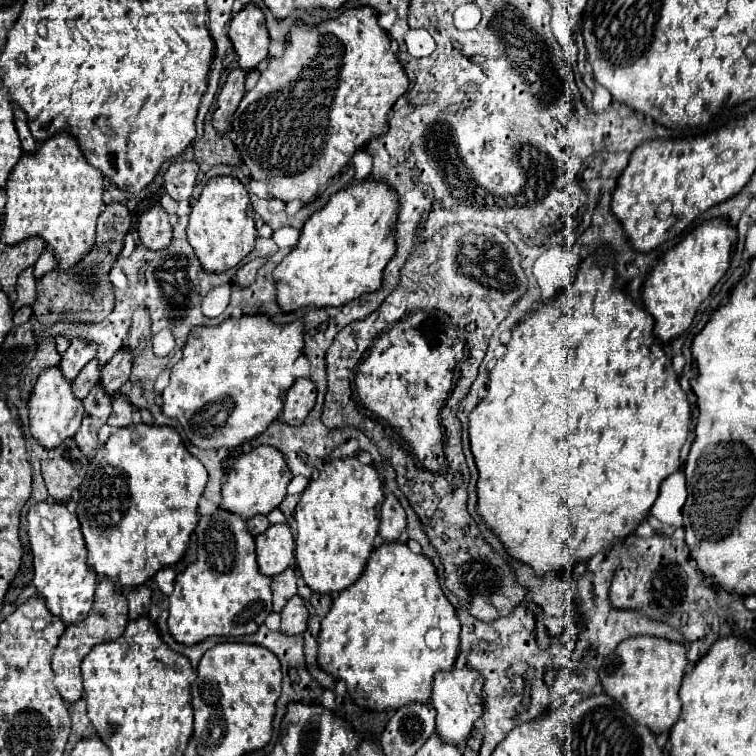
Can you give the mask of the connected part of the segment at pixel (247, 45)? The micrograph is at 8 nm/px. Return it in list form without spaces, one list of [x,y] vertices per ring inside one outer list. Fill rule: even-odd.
[[[255,4],[245,6],[231,20],[229,38],[233,42],[237,62],[245,72],[255,70],[257,64],[267,58],[269,34],[267,34],[267,28],[265,28],[263,12]]]

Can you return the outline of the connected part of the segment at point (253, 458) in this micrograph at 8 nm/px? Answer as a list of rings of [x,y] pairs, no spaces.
[[[257,446],[235,460],[233,470],[223,484],[223,508],[245,520],[253,518],[255,514],[269,514],[283,502],[289,482],[291,472],[281,452],[277,452],[273,446]]]

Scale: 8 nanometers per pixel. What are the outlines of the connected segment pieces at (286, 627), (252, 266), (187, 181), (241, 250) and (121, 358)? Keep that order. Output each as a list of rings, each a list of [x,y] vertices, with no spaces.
[[[293,596],[281,612],[281,632],[289,636],[297,636],[305,632],[307,620],[309,620],[309,610],[305,600],[301,596]]]
[[[255,258],[255,260],[247,262],[247,264],[243,264],[241,270],[237,270],[237,286],[247,288],[255,280],[255,274],[263,264],[265,264],[265,258]]]
[[[175,162],[169,166],[169,170],[165,172],[165,192],[181,202],[181,200],[189,200],[195,188],[195,178],[197,178],[199,166],[197,162]]]
[[[215,176],[207,182],[199,200],[193,206],[189,226],[187,226],[187,238],[195,250],[195,256],[201,262],[201,268],[213,274],[237,266],[253,250],[257,238],[253,208],[245,186],[237,178]]]
[[[119,350],[103,368],[101,368],[101,386],[105,386],[105,394],[117,396],[121,386],[127,382],[131,372],[133,354],[129,350]]]

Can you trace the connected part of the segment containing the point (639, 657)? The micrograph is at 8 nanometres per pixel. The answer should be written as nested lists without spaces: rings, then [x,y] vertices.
[[[633,636],[621,642],[617,650],[605,658],[599,670],[599,680],[605,694],[621,704],[635,722],[641,722],[641,726],[647,726],[657,736],[671,730],[681,714],[681,700],[677,692],[685,676],[685,668],[687,658],[683,644],[653,636]]]

